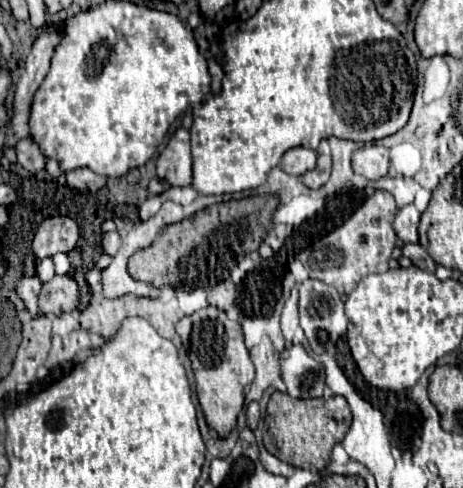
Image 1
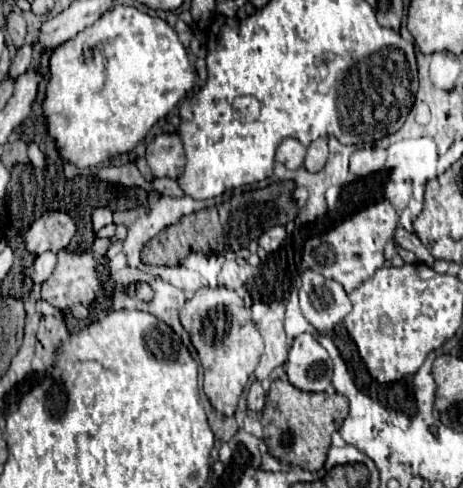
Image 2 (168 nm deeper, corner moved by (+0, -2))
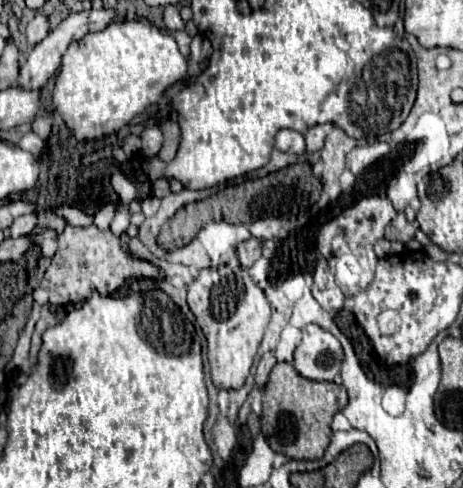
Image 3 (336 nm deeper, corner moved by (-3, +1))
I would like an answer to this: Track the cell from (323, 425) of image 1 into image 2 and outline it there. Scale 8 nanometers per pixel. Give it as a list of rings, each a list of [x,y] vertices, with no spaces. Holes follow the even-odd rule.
[[[275,379],[261,417],[267,451],[283,463],[299,465],[307,471],[319,471],[331,447],[331,433],[341,427],[343,419],[347,417],[347,409],[349,401],[339,393],[307,393],[295,389],[289,381]]]

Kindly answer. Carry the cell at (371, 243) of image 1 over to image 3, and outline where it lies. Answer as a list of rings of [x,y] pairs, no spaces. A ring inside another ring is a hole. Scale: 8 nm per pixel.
[[[370,196],[370,198],[362,198],[356,206],[348,208],[338,218],[330,220],[320,228],[316,240],[318,252],[328,260],[328,266],[346,296],[360,292],[374,280],[374,268],[378,262],[374,254],[374,244],[384,238],[384,230],[396,218],[396,214],[398,212],[394,210],[388,198]]]

